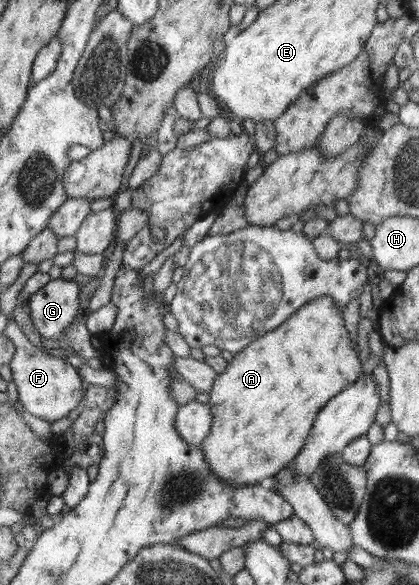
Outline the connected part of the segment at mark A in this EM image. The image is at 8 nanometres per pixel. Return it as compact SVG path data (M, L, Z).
M319 297L305 303L295 315L287 317L279 327L255 339L234 354L231 362L213 382L211 399L212 424L201 449L210 470L232 486L257 484L289 467L303 449L318 411L345 387L362 375L358 349L351 342L339 307L331 297Z

